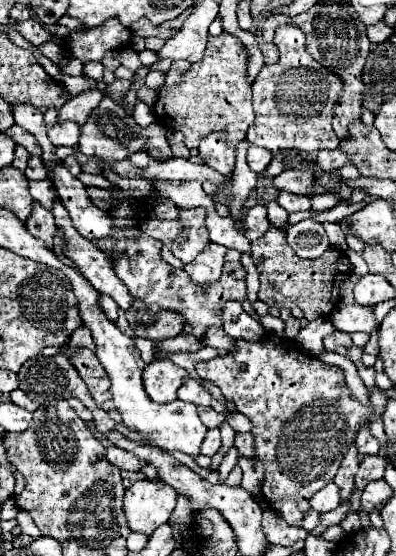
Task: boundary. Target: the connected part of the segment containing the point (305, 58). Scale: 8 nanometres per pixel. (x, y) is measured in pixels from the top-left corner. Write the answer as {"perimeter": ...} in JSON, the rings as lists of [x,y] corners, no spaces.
{"perimeter":[[[295,25],[277,29],[273,43],[281,57],[275,65],[265,65],[253,83],[255,121],[247,131],[247,139],[269,151],[297,149],[303,153],[319,149],[335,149],[339,139],[331,127],[333,107],[341,95],[341,79],[323,69],[305,49],[303,31]]]}

